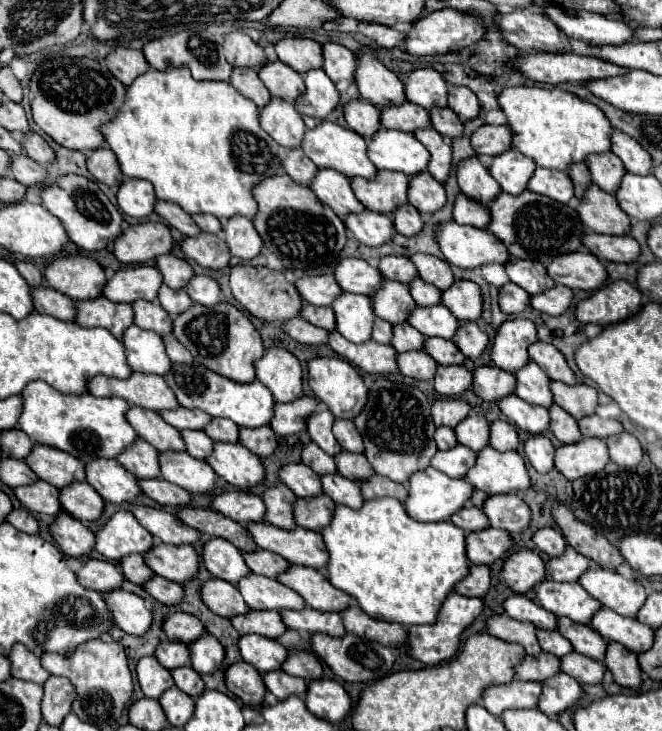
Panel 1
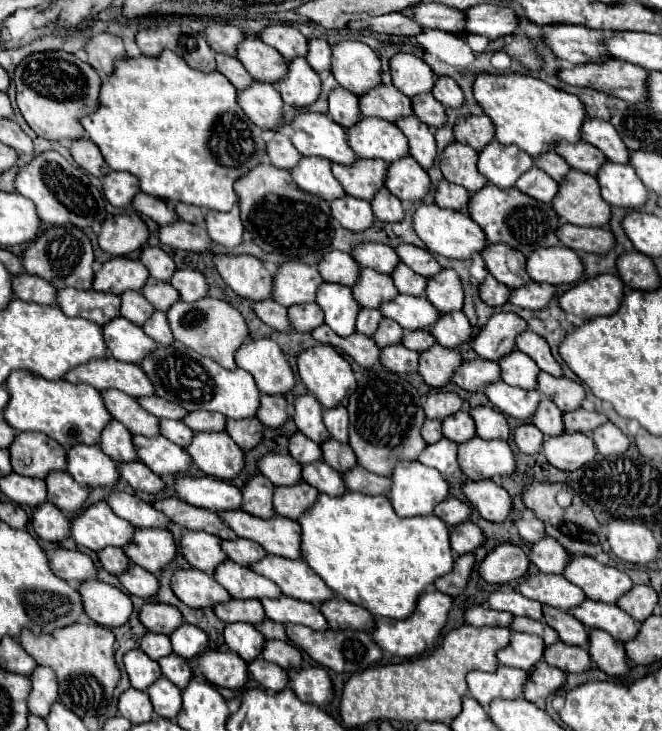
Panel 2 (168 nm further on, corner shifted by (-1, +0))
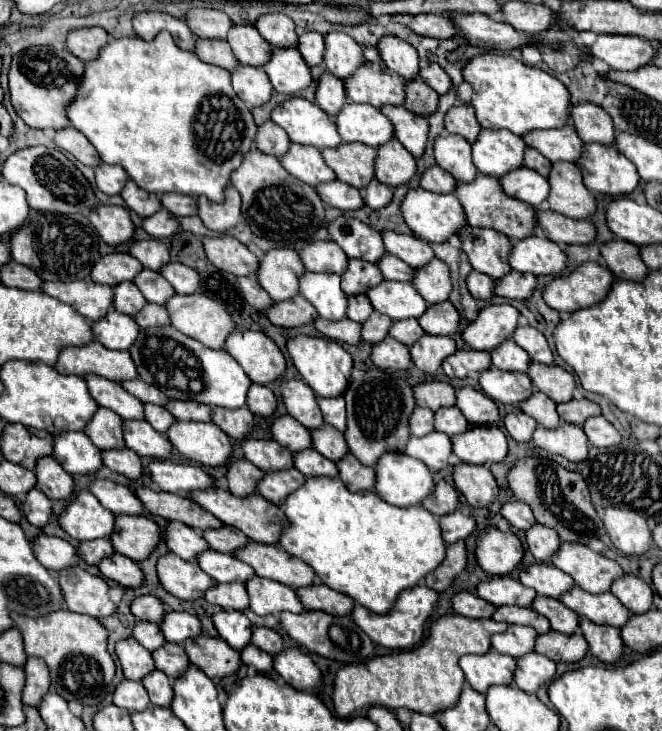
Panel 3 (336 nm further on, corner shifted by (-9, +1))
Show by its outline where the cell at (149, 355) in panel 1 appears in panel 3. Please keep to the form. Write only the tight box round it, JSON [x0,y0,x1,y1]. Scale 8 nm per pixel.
[92,309,138,351]

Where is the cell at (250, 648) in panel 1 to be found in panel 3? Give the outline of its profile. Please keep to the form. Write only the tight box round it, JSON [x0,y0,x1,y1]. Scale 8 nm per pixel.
[212,611,252,649]

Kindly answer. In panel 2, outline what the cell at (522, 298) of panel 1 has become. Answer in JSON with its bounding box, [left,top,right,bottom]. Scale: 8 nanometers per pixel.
[480,276,510,308]

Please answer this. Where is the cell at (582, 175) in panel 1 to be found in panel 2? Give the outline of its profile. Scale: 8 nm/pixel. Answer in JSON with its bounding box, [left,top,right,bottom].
[536,154,570,182]

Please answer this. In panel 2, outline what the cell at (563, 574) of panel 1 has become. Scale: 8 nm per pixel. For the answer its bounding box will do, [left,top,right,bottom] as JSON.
[530,536,570,574]

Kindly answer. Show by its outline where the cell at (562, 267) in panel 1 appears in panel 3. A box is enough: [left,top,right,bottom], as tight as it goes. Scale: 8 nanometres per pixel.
[508,235,566,275]

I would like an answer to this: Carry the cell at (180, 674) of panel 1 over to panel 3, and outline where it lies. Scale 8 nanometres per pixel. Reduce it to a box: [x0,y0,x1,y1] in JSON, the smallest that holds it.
[152,641,190,679]

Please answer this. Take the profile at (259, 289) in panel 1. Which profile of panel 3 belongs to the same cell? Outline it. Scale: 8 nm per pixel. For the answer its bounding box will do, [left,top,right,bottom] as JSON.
[202,237,258,275]

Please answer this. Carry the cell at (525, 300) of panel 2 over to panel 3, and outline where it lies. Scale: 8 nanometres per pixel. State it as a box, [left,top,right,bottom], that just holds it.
[494,271,536,299]

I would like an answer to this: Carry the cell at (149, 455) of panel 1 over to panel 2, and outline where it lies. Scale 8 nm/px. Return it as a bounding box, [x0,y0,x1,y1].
[100,420,138,464]

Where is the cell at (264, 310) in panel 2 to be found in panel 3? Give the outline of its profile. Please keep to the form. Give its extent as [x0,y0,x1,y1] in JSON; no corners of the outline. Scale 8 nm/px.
[238,277,272,311]

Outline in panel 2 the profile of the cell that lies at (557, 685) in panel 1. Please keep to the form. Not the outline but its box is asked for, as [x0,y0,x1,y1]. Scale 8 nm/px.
[524,662,566,706]

